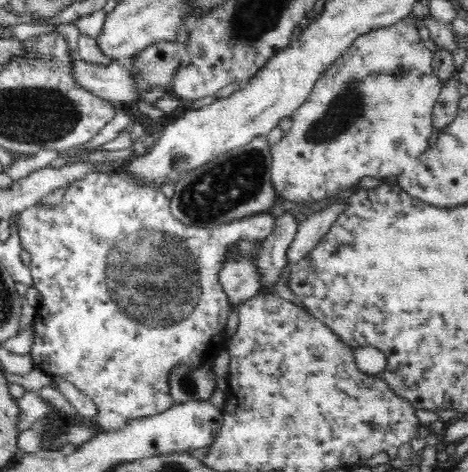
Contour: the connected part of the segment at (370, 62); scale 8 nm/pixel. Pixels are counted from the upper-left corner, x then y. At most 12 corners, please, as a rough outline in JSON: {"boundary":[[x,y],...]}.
{"boundary":[[403,20],[358,36],[271,145],[284,199],[384,179],[441,93]]}

